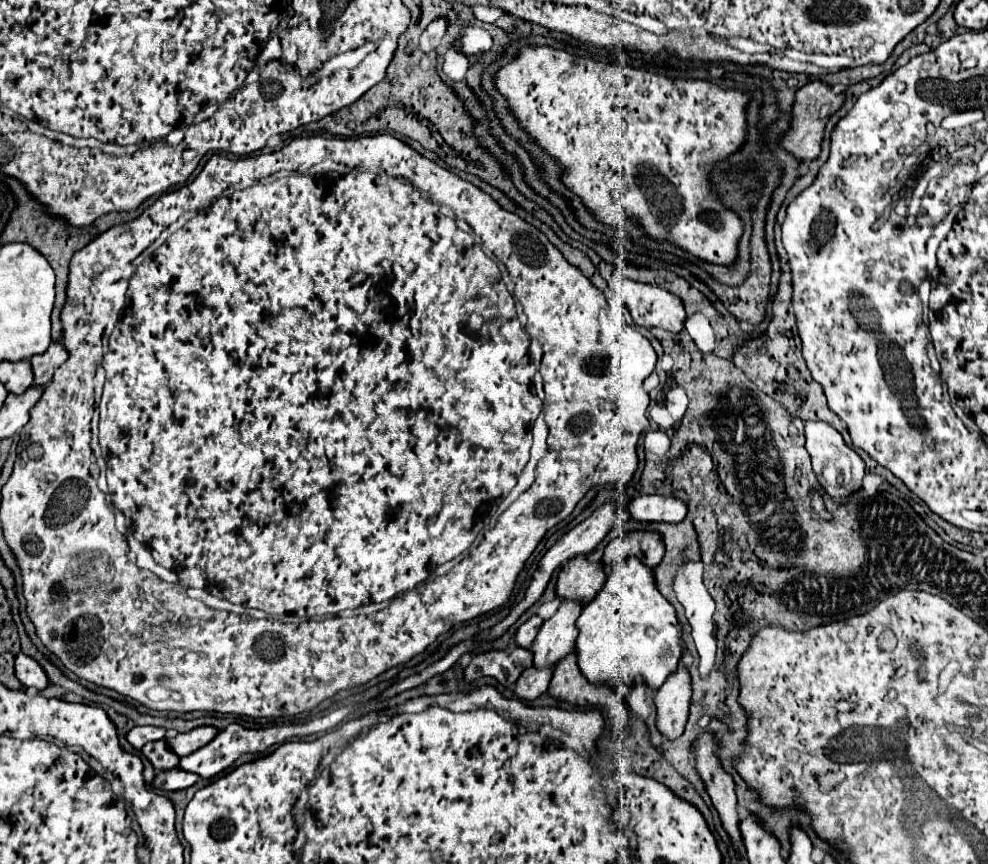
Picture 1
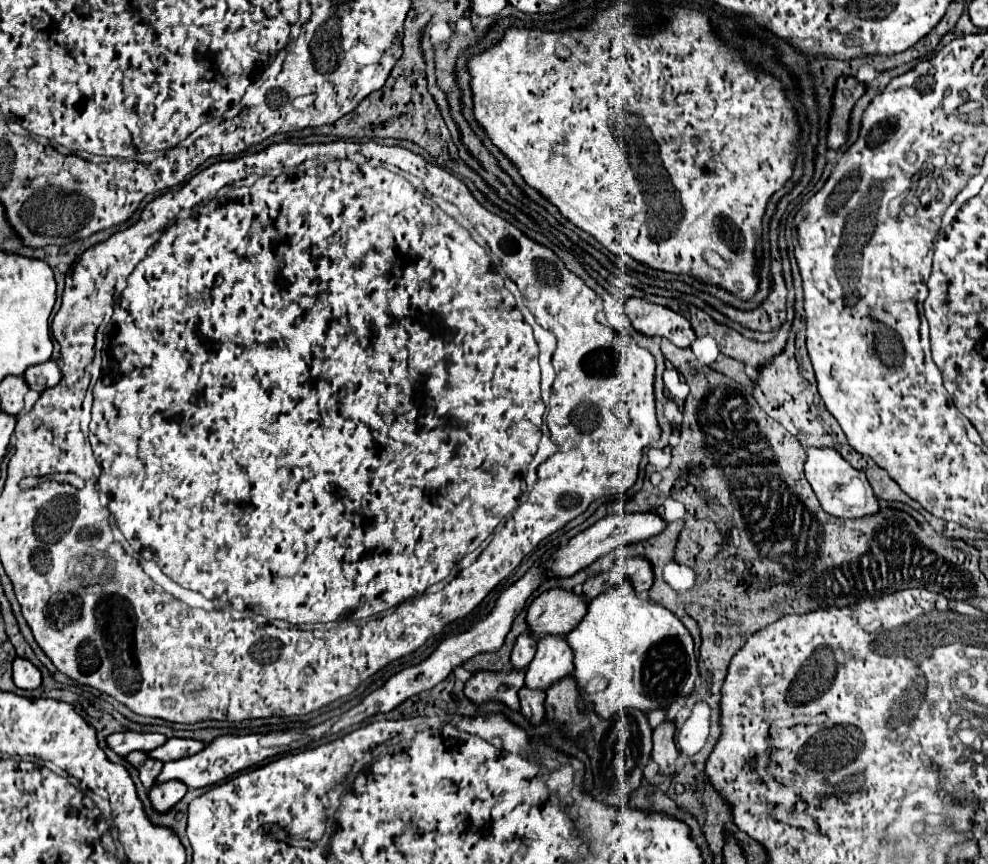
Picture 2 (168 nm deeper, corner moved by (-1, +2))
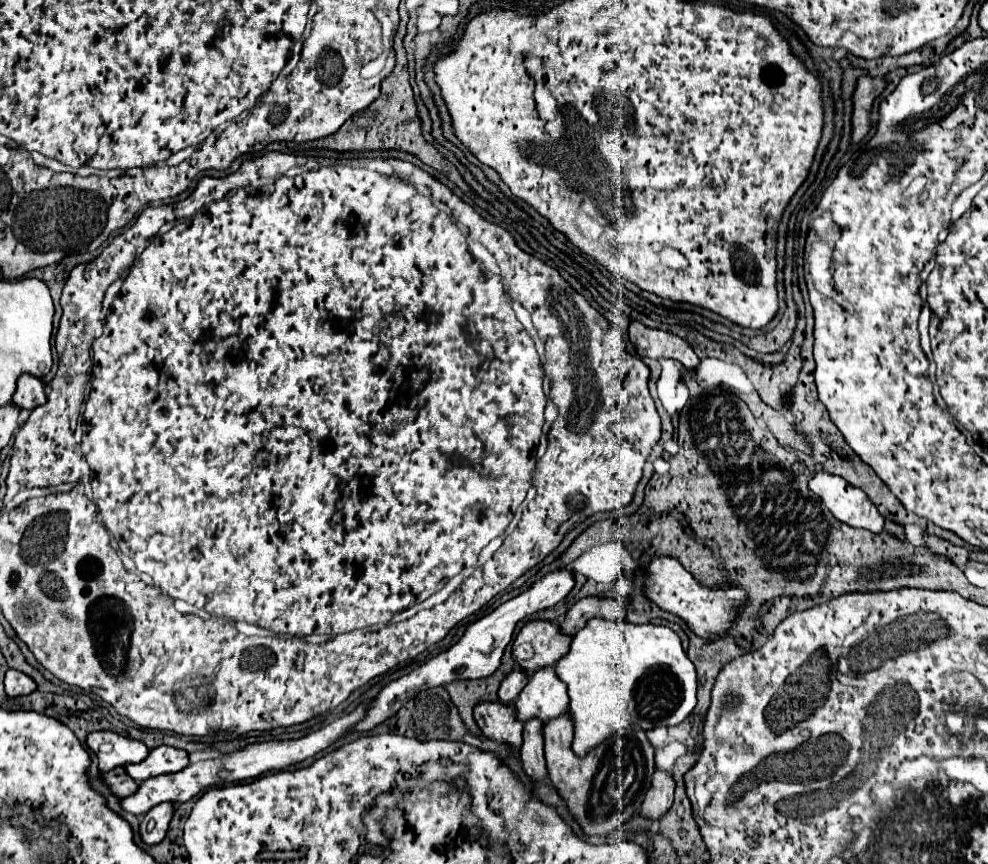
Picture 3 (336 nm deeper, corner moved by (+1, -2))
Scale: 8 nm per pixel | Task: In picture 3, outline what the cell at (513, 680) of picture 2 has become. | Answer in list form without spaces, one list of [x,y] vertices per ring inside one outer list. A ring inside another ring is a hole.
[[[498,699],[496,701],[480,701],[474,707],[474,719],[480,727],[480,731],[498,741],[506,741],[518,751],[522,745],[522,721],[516,715],[514,705],[502,705]]]

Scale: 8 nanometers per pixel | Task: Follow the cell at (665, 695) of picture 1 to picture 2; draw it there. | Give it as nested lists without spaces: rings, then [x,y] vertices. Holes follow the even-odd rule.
[[[666,721],[658,729],[654,729],[654,749],[652,749],[652,761],[658,765],[658,773],[662,775],[676,775],[678,773],[678,749],[674,745],[674,723]]]

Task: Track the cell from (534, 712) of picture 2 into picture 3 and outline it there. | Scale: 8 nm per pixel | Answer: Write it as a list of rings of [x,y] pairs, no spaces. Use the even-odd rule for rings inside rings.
[[[532,717],[524,723],[524,743],[520,747],[520,759],[526,775],[532,779],[546,777],[546,761],[544,761],[544,741],[542,741],[542,721]]]

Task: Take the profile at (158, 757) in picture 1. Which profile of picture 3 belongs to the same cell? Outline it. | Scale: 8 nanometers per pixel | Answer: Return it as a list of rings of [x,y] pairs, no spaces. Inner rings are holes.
[[[124,767],[112,769],[110,773],[104,775],[104,779],[106,779],[106,783],[110,785],[112,793],[118,795],[118,797],[130,797],[132,793],[136,793],[138,783],[136,783],[132,777],[128,777],[128,773],[126,773]]]

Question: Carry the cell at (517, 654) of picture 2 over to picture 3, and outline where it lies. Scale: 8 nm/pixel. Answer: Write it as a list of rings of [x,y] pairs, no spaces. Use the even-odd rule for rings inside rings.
[[[516,665],[502,681],[500,691],[498,691],[498,699],[506,705],[510,705],[516,699],[516,693],[520,693],[520,689],[526,685],[528,677],[524,675],[524,669],[520,669],[520,665]]]

